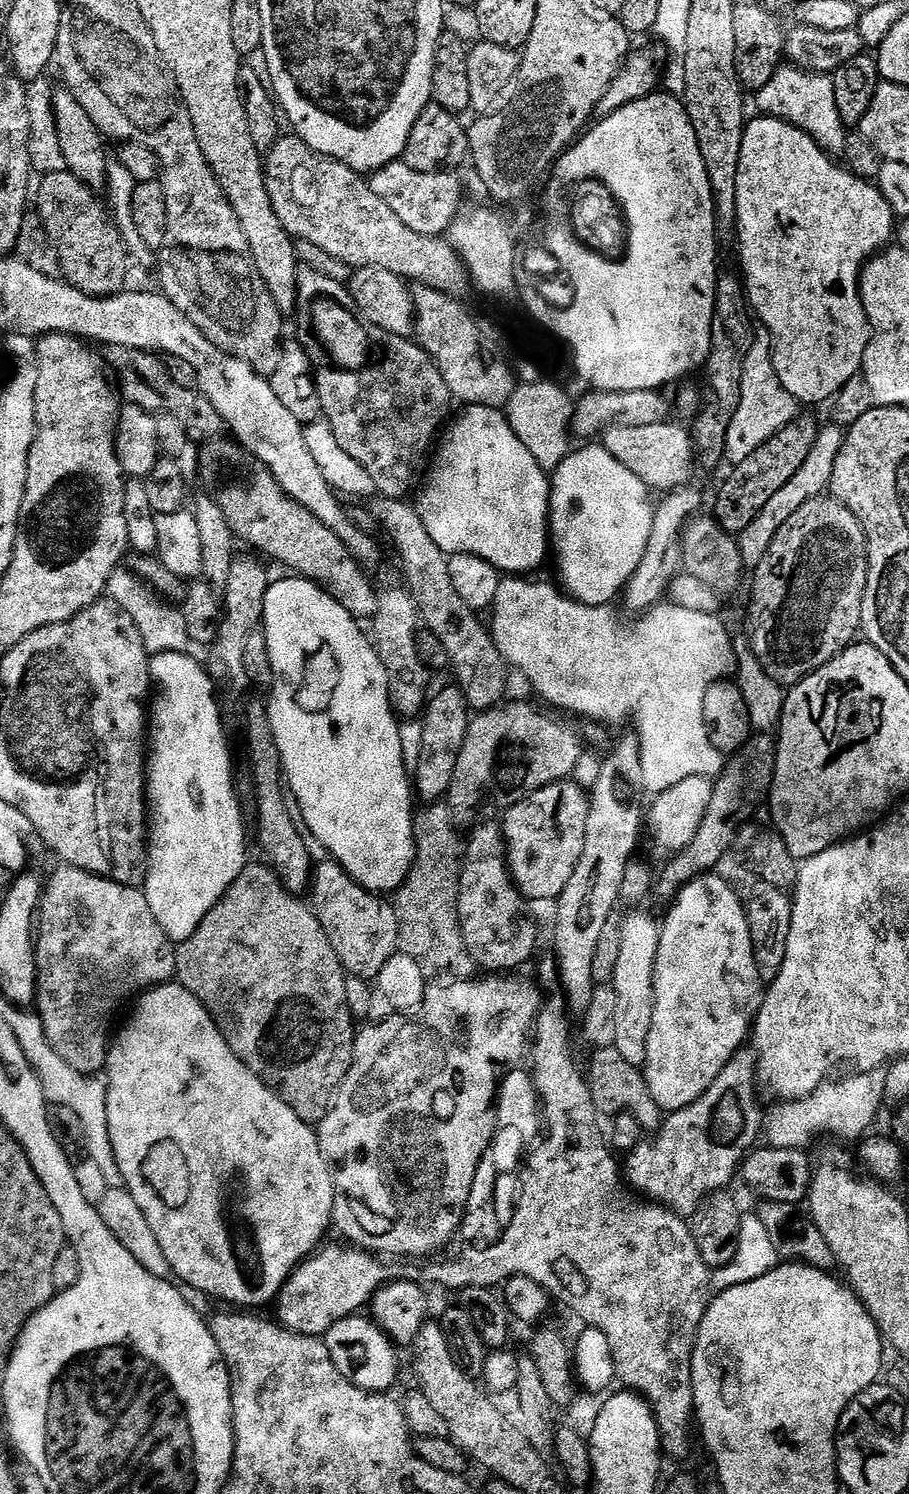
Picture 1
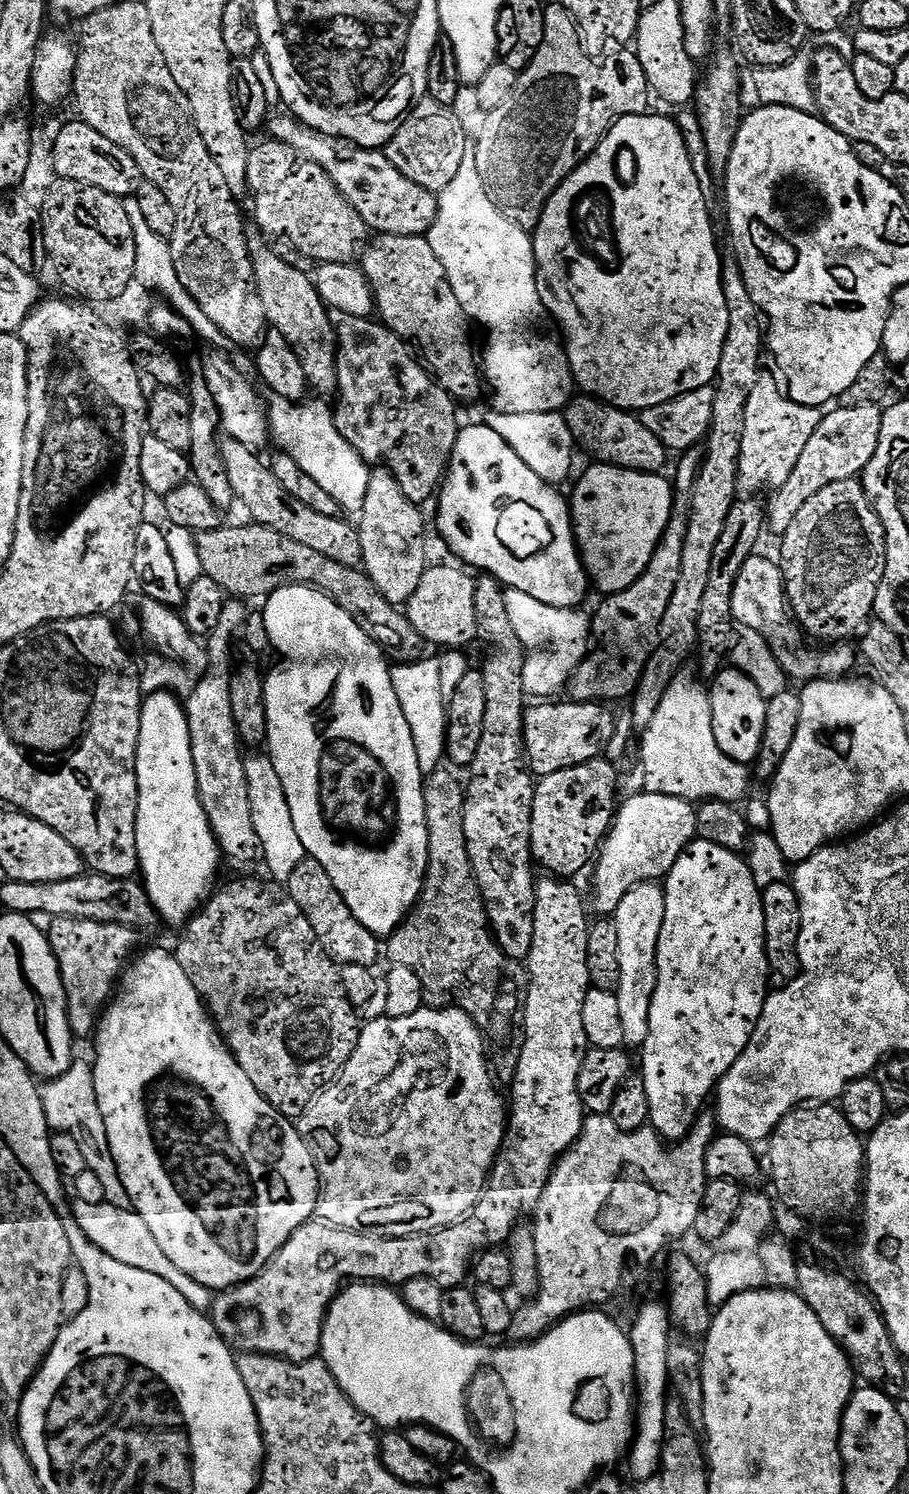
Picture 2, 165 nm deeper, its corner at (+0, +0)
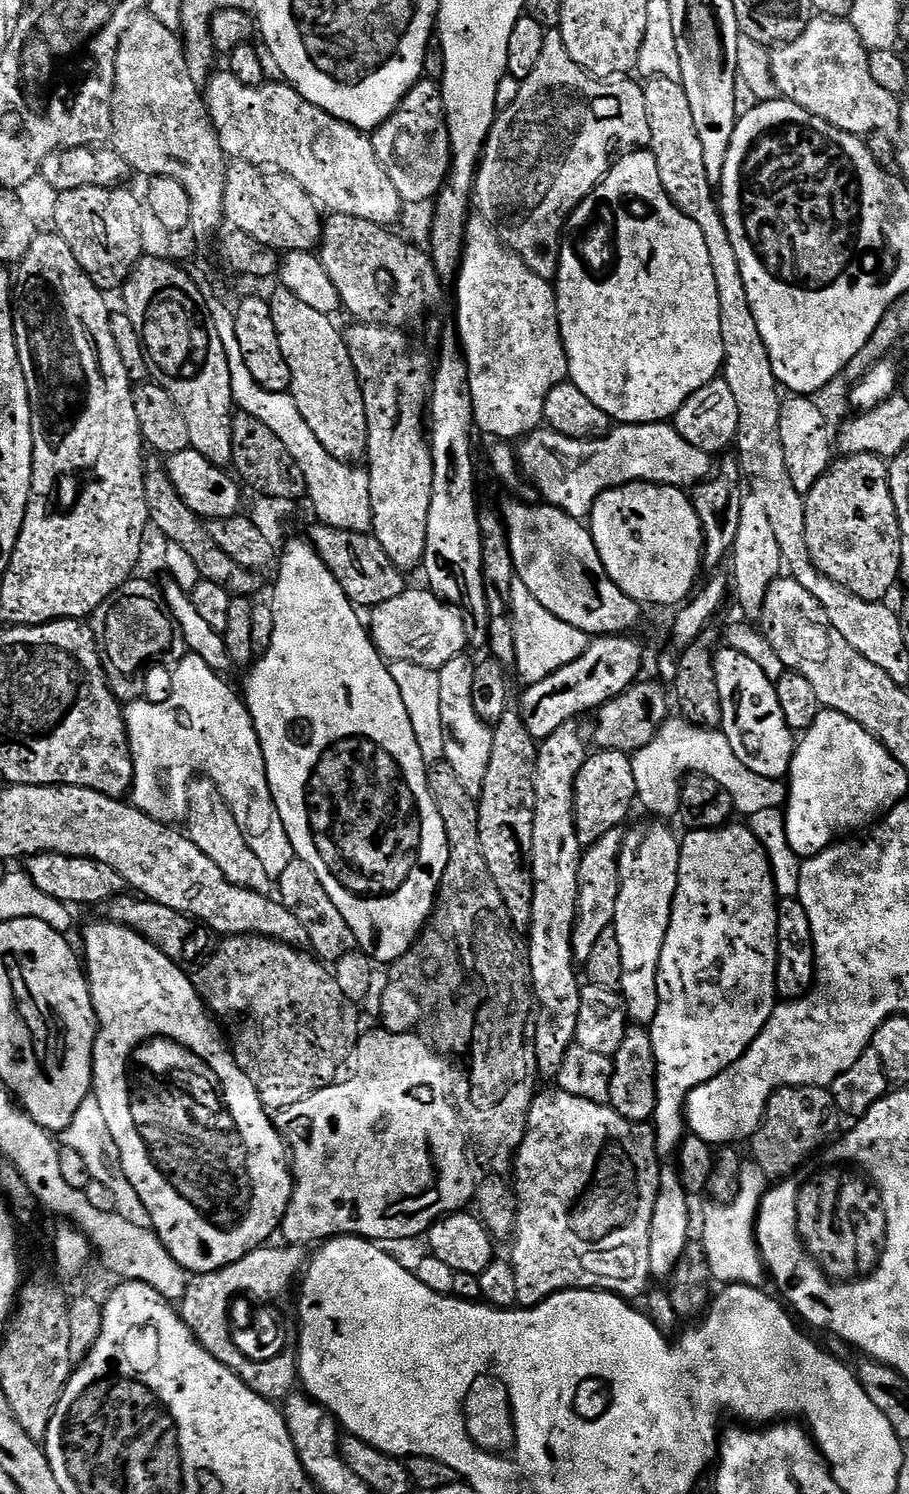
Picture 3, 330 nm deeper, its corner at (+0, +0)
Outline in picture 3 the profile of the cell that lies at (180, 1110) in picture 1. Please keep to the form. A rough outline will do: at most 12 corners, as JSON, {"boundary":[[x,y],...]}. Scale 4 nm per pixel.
{"boundary":[[85,930],[92,1086],[189,1274],[267,1245],[290,1153],[181,965]]}

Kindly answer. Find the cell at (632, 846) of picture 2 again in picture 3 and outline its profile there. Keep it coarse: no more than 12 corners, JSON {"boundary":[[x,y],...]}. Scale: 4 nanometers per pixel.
{"boundary":[[620,828],[583,849],[572,952],[587,962],[613,927]]}

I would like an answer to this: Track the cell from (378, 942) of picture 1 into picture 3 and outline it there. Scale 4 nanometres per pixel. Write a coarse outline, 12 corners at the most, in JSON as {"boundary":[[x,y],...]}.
{"boundary":[[292,859],[280,903],[302,922],[311,951],[335,962],[357,951],[318,874]]}

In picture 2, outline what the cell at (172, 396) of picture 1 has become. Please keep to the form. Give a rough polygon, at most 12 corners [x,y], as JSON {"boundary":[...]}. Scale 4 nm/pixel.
{"boundary":[[221,443],[247,519],[360,568],[360,529],[294,498],[253,449]]}

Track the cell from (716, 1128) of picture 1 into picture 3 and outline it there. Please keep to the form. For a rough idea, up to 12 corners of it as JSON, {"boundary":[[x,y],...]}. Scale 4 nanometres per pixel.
{"boundary":[[561,1090],[514,1159],[517,1305],[649,1291],[656,1133]]}

